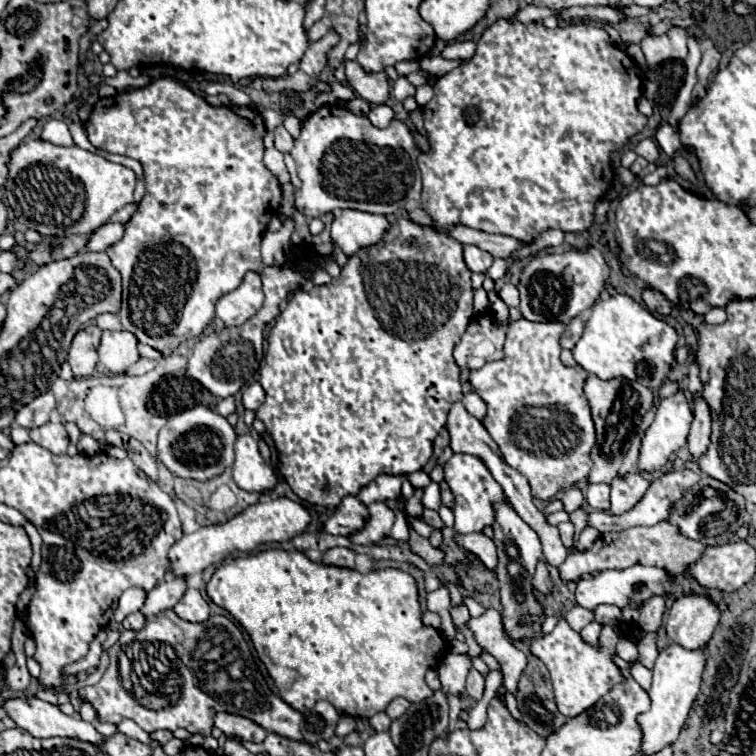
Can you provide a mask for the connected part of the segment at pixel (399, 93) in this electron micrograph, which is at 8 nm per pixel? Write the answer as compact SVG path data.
M398 76L398 80L394 82L394 88L392 88L392 94L396 96L396 100L404 100L404 98L416 94L416 86L410 84L406 80L406 76Z

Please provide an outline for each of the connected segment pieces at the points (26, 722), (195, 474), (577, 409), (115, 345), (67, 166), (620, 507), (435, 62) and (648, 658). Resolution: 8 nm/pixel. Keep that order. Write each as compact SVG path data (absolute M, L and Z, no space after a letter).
M36 696L8 698L2 700L6 714L34 738L52 738L52 736L70 736L90 744L100 744L104 736L96 732L90 722L84 722L78 716L66 716L58 706L52 706Z
M194 406L168 420L168 424L158 434L156 448L158 448L158 460L174 476L208 482L234 464L234 442L236 442L236 432L224 416L206 406Z
M518 320L510 322L504 342L504 358L496 362L486 362L480 370L470 372L470 382L476 394L486 402L488 410L482 420L484 428L498 444L504 460L528 478L532 496L538 500L552 500L558 492L568 490L576 482L588 478L592 468L590 450L596 442L594 420L590 414L590 404L584 396L584 380L588 372L582 366L564 366L560 362L560 336L564 324L560 322L530 322Z
M104 330L98 346L98 358L104 368L110 372L124 372L130 368L134 362L140 360L138 354L138 340L132 336L132 332L120 330L120 332L110 332Z
M28 134L12 152L8 162L8 180L4 184L4 196L12 208L16 220L26 228L32 228L44 236L62 236L62 234L88 234L100 228L108 218L126 204L132 204L132 194L136 186L136 174L120 164L106 160L90 150L84 150L76 144L56 146L48 140Z
M626 474L626 476L616 476L610 482L612 488L612 514L624 514L630 508L634 508L640 498L644 496L644 492L648 490L650 482L646 478L642 478L640 474Z
M426 56L420 60L422 70L426 70L432 76L444 76L446 72L450 72L452 68L456 68L458 64L462 64L462 60L446 60L442 56Z
M657 632L645 633L639 640L637 645L639 652L639 661L648 669L653 669L655 659L658 657L659 651L657 651Z

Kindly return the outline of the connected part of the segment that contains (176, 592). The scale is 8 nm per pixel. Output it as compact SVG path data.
M168 578L166 582L160 582L156 588L152 588L152 592L148 592L146 604L142 606L144 616L152 616L152 614L160 614L168 608L174 608L180 598L186 592L186 578Z

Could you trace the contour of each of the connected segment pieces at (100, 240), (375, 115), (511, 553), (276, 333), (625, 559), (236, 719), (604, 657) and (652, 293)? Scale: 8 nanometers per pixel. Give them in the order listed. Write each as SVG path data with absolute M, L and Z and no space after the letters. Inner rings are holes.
M104 224L100 230L96 230L90 238L90 244L88 244L88 250L94 250L94 252L102 252L106 248L110 248L112 244L120 242L124 236L124 224Z
M378 104L378 106L372 106L370 114L368 114L370 122L376 126L376 128L386 128L390 124L390 120L394 118L394 112L390 106L386 104Z
M494 502L494 544L498 548L498 580L500 580L500 596L502 596L502 606L504 606L504 616L502 616L502 624L504 630L508 632L510 638L528 642L530 636L542 636L542 622L544 622L544 610L538 602L538 598L534 596L534 588L532 588L532 574L536 570L538 558L542 556L542 546L538 540L538 534L516 514L516 510L508 504L508 502Z
M398 218L386 230L386 234L380 238L378 244L370 248L360 248L356 254L348 256L348 262L342 268L340 276L332 278L330 284L314 286L312 290L300 290L290 298L288 306L276 318L268 334L268 350L266 350L264 366L260 370L260 384L266 392L266 402L256 410L256 418L264 422L266 432L272 436L278 448L280 476L290 484L290 488L304 502L338 510L344 496L356 496L358 490L368 482L372 482L378 474L386 472L386 474L408 476L412 472L422 470L422 466L428 462L428 458L432 456L432 442L438 436L438 432L444 428L452 402L462 400L460 368L452 358L452 350L460 342L470 320L474 318L472 314L474 288L470 276L472 272L464 262L462 244L456 238L452 238L444 230L434 230L432 226L416 224L410 218Z
M660 522L656 526L644 528L626 528L622 532L606 532L600 534L600 538L594 542L594 546L586 552L574 552L566 558L566 562L560 566L560 576L564 582L580 578L582 574L592 574L592 572L602 572L608 568L628 568L632 564L644 564L644 566L658 566L658 568L668 568L672 576L682 574L690 564L694 564L704 552L704 544L698 540L686 538L680 534L678 526L670 522Z
M216 712L214 724L230 738L230 736L240 736L242 740L250 742L262 742L266 738L266 730L252 722L250 718L238 716L238 714L228 714L228 712Z
M564 618L558 620L556 628L542 638L530 638L530 652L534 656L538 656L548 672L550 672L550 680L554 686L554 700L558 710L568 716L574 718L582 712L586 712L588 708L592 708L612 686L620 684L622 674L618 670L618 666L612 662L614 656L614 646L618 642L618 634L614 632L612 626L604 626L602 634L600 634L600 642L598 646L590 646L586 644L578 632L574 632L568 622Z
M646 288L642 292L642 298L644 298L644 302L646 302L650 312L656 312L656 314L662 314L662 316L672 312L672 304L666 300L666 296L656 292L656 290L652 290L652 288Z

